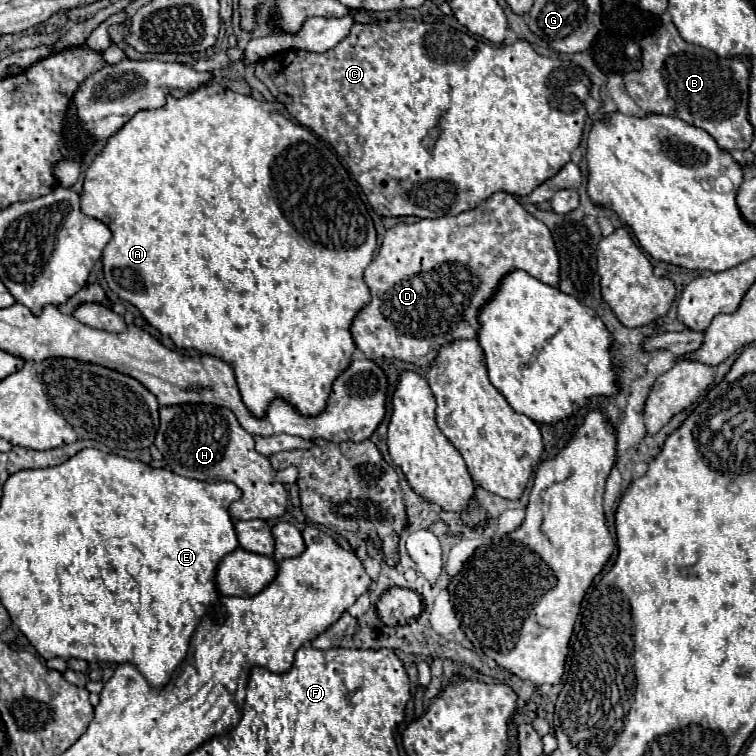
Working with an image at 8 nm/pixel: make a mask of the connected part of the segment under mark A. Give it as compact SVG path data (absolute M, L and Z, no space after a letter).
M212 79L184 97L166 95L164 107L138 111L122 129L118 129L84 173L80 209L84 215L106 223L112 231L112 239L102 253L104 279L108 287L122 301L132 303L142 317L162 335L168 335L176 347L196 349L226 361L236 373L242 401L252 415L262 417L274 397L286 399L302 415L318 415L324 411L334 379L348 367L350 355L356 349L350 335L350 323L370 301L370 291L362 275L376 249L376 231L360 197L358 185L350 179L334 149L330 149L310 129L286 119L276 111L274 103L234 93Z

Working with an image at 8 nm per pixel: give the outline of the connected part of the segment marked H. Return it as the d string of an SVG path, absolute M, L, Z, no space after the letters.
M202 403L160 407L160 427L154 445L164 455L168 467L178 475L206 481L232 481L242 491L242 499L230 505L230 515L236 521L278 519L286 511L288 493L284 485L274 481L276 471L268 457L256 453L252 435L240 427L230 409Z

